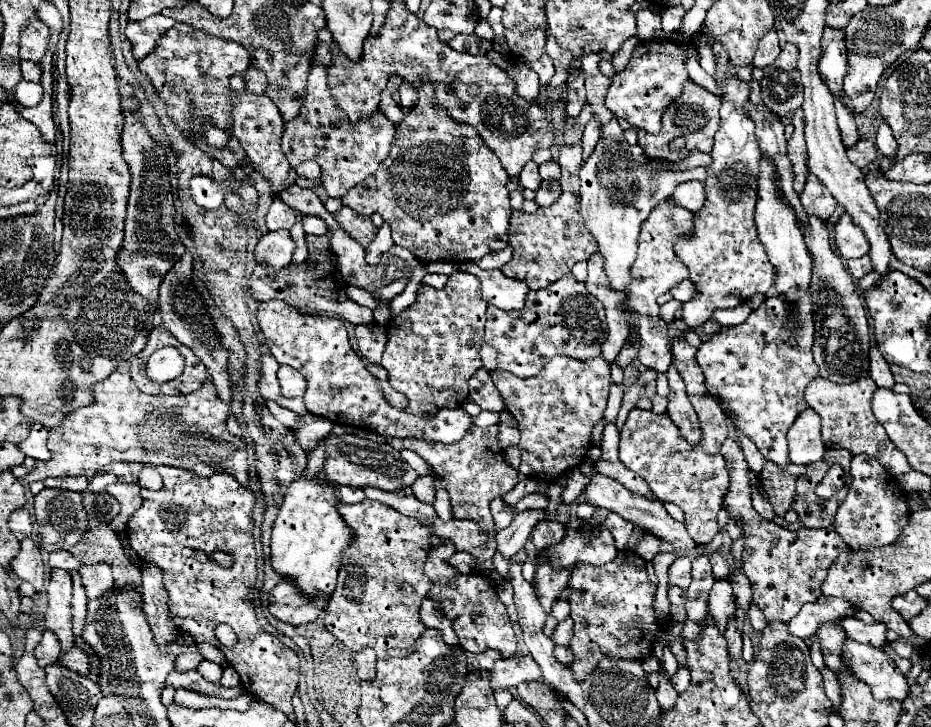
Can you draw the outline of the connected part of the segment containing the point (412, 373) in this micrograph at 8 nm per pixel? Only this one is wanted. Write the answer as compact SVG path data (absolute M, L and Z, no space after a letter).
M464 271L452 273L444 289L434 289L422 283L412 307L406 307L388 321L388 343L382 355L382 367L388 371L390 385L408 397L410 403L406 411L436 413L440 407L460 407L460 403L468 397L468 379L482 365L480 347L484 339L484 323L486 301L480 295L480 279Z

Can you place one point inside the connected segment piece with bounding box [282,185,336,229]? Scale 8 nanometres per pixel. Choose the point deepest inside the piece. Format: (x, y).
(306, 200)

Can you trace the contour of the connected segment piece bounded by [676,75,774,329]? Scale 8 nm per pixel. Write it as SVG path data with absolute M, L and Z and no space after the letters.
M728 75L722 81L726 95L720 107L720 129L714 139L712 165L708 167L708 203L694 215L694 235L690 241L676 241L678 259L690 269L690 281L698 285L700 295L682 307L682 319L696 329L706 323L716 309L728 309L756 293L768 293L774 285L774 267L756 235L754 205L756 205L756 163L760 147L754 135L754 123L744 105L750 99L750 83L738 75Z

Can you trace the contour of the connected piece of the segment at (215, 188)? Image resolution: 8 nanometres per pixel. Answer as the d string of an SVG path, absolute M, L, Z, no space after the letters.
M194 177L190 183L192 199L204 209L218 209L224 203L224 185L210 177Z

